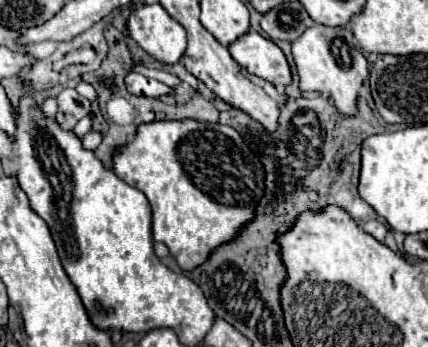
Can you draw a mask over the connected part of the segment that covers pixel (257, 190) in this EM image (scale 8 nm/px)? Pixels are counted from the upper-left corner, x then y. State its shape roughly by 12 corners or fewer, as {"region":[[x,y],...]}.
{"region":[[154,121],[114,155],[184,271],[238,239],[264,165],[220,123]]}

